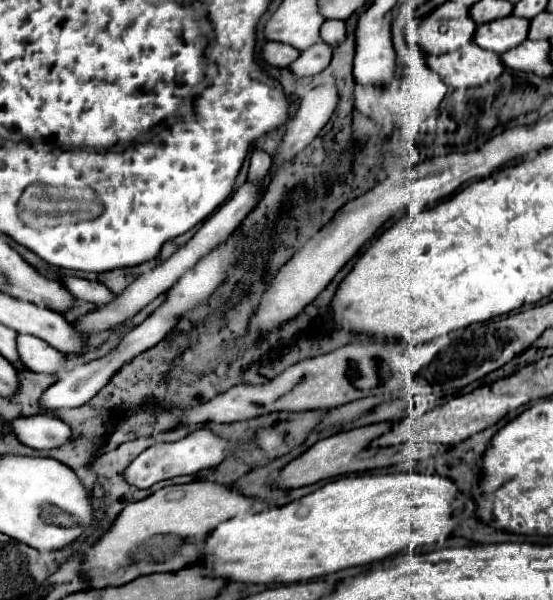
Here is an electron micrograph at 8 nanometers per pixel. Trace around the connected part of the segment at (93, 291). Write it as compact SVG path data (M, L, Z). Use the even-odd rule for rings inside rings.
M66 277L62 279L62 283L66 285L66 289L82 299L82 301L90 301L90 303L96 303L96 305L106 305L110 303L116 295L102 283L98 281L86 281L86 279L78 279L78 277Z

